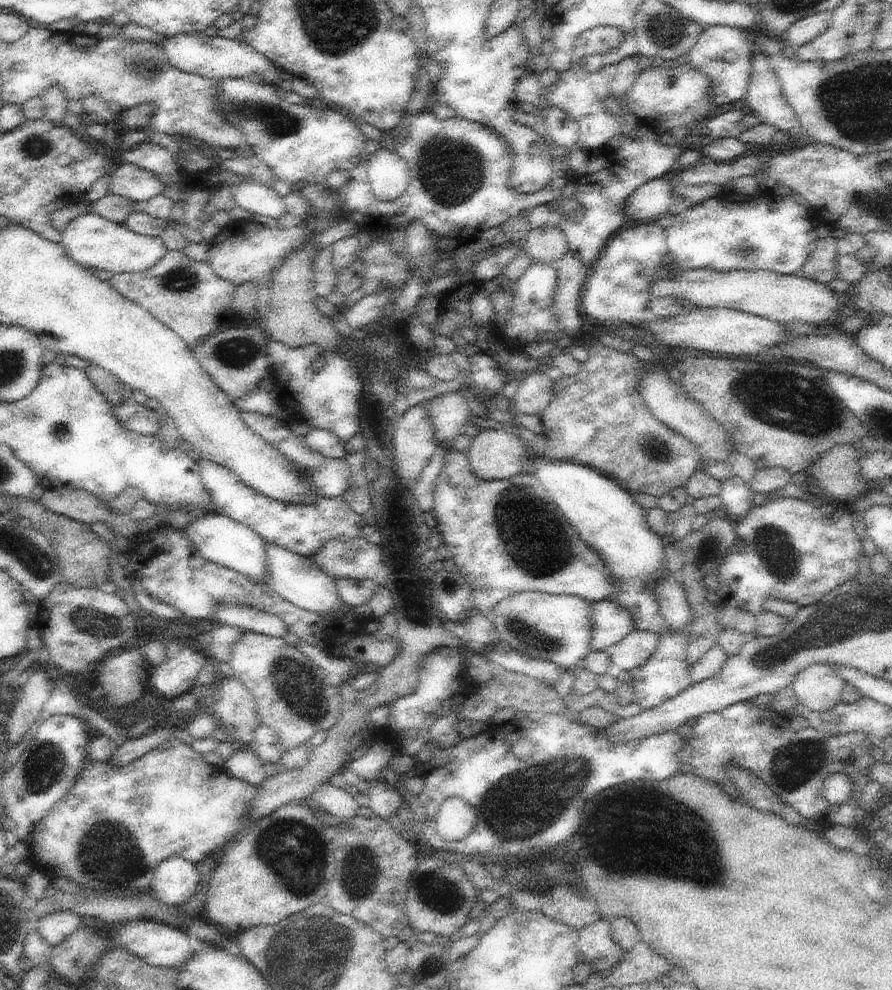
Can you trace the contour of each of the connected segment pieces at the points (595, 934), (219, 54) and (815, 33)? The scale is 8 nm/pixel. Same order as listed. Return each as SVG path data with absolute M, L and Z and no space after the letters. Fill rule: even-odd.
M597 918L593 924L587 924L579 932L579 956L587 962L595 974L613 970L621 958L623 950L611 940L611 924L603 918Z
M203 32L199 34L175 34L175 36L167 36L159 42L159 46L163 48L167 60L171 62L171 66L175 66L181 72L187 74L199 74L203 78L211 78L215 82L223 82L229 78L247 78L251 74L261 74L265 78L265 84L277 84L279 82L279 74L281 70L263 54L259 54L257 50L253 50L247 42L239 42L239 40L227 40L221 36L205 36Z
M821 12L821 14L811 14L803 20L797 20L791 24L791 28L783 34L783 40L787 46L793 50L799 50L803 44L809 44L811 40L819 38L831 24L833 12Z

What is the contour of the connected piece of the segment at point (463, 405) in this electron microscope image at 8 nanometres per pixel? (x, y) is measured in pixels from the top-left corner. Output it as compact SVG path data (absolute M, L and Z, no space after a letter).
M447 392L439 398L431 398L423 406L427 408L427 416L433 422L439 448L445 446L447 450L451 450L453 440L461 434L461 426L467 422L467 416L471 416L467 408L467 394Z

